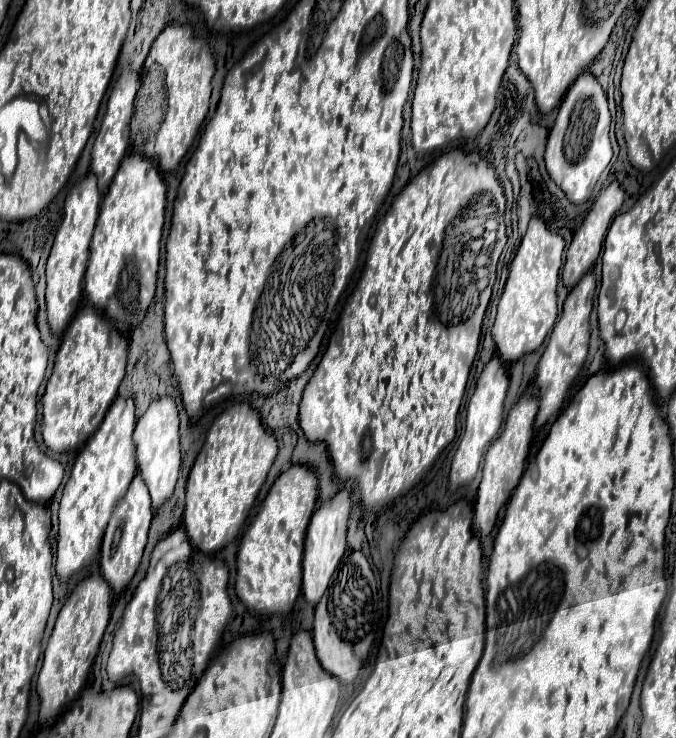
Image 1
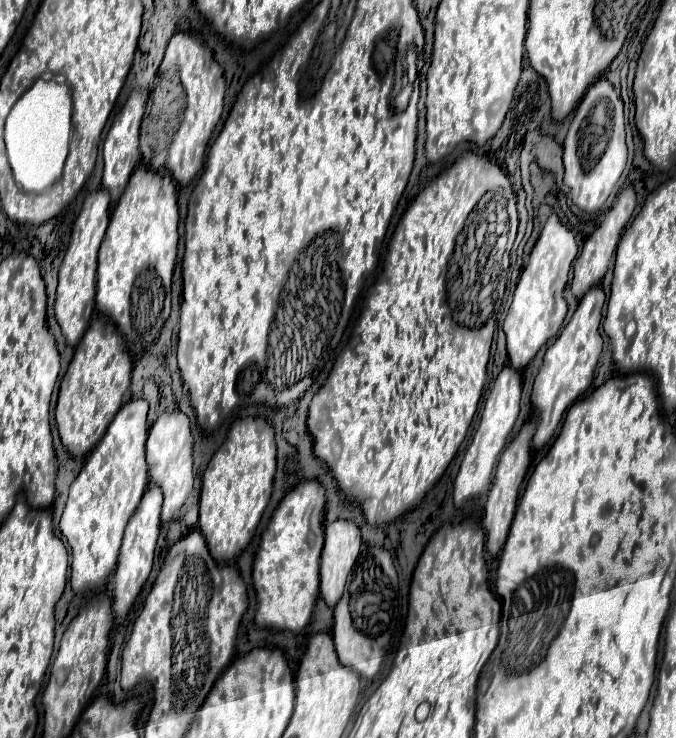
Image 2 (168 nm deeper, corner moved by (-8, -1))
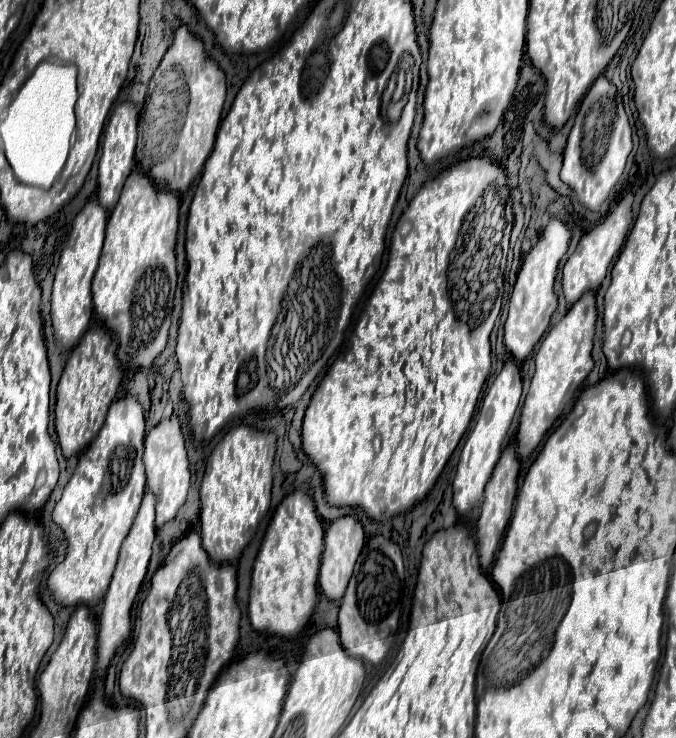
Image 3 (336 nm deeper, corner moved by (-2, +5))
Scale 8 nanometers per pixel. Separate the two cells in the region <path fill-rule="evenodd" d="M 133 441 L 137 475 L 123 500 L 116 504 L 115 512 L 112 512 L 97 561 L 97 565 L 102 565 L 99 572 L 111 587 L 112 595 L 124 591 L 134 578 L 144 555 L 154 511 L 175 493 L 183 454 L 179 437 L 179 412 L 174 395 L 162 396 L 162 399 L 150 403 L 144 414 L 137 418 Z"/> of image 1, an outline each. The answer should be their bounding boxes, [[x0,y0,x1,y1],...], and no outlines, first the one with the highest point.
[[133,395,183,510],[97,472,153,595]]

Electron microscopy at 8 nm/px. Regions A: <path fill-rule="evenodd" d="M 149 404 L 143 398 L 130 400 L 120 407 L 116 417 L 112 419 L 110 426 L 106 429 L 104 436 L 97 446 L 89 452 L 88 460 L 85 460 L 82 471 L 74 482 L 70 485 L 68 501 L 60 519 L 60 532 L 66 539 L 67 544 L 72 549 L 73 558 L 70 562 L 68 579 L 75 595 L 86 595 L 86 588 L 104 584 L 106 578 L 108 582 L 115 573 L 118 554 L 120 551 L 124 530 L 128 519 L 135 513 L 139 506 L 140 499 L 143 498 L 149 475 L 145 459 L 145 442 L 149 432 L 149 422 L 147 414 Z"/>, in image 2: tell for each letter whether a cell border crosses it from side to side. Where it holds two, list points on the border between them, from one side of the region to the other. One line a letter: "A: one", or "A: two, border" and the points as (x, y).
A: one

